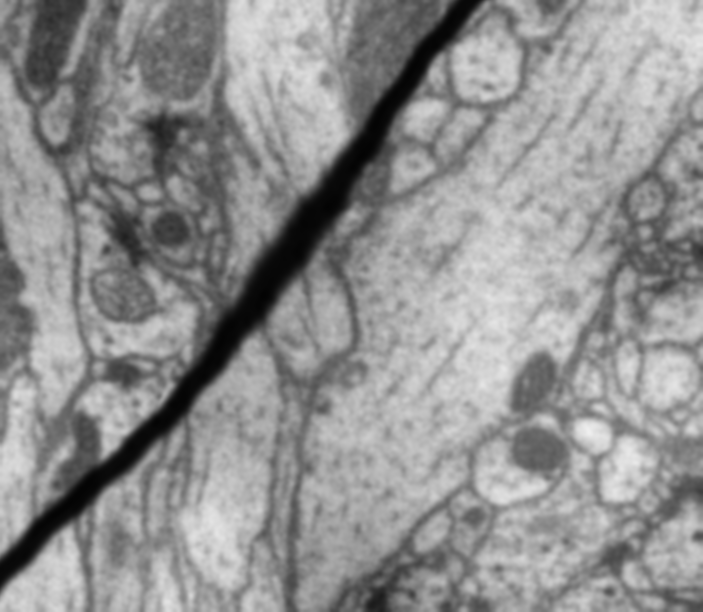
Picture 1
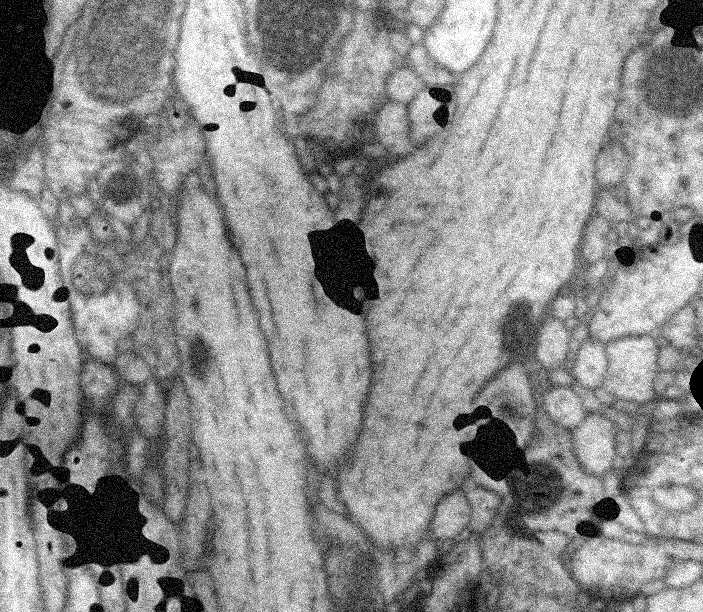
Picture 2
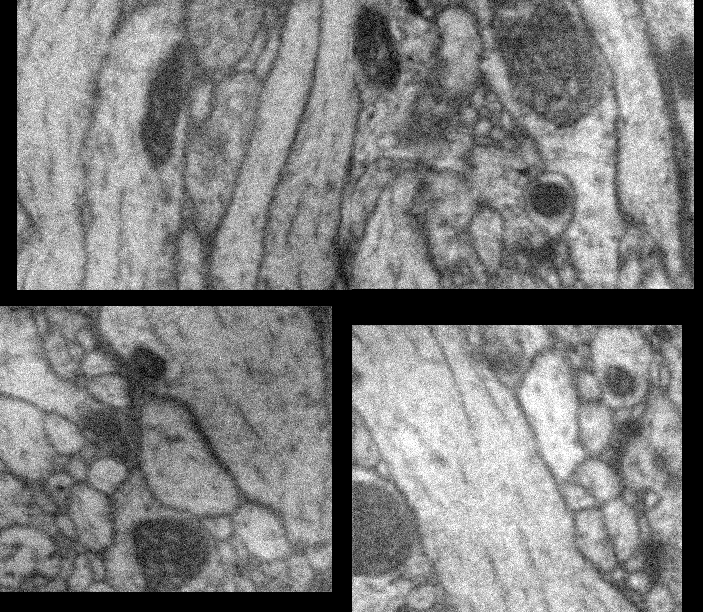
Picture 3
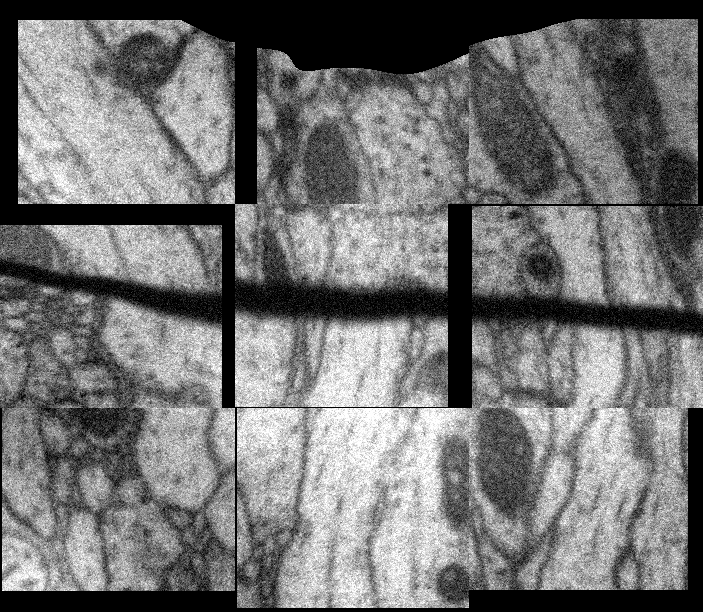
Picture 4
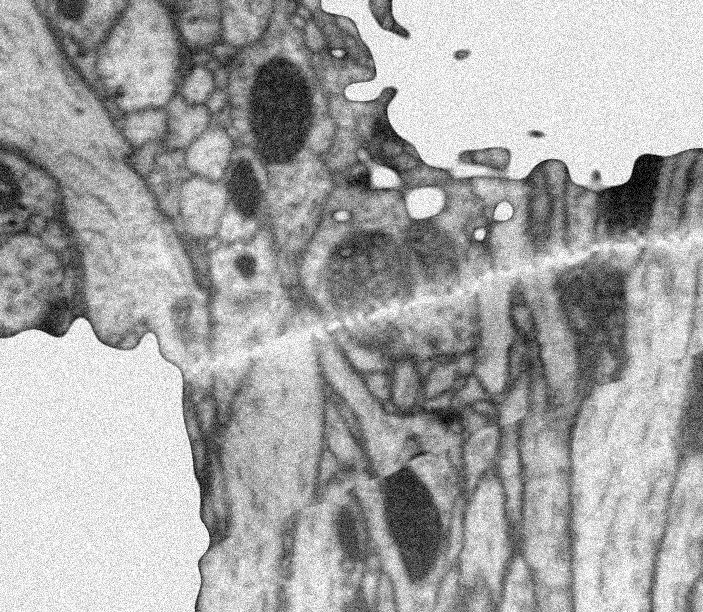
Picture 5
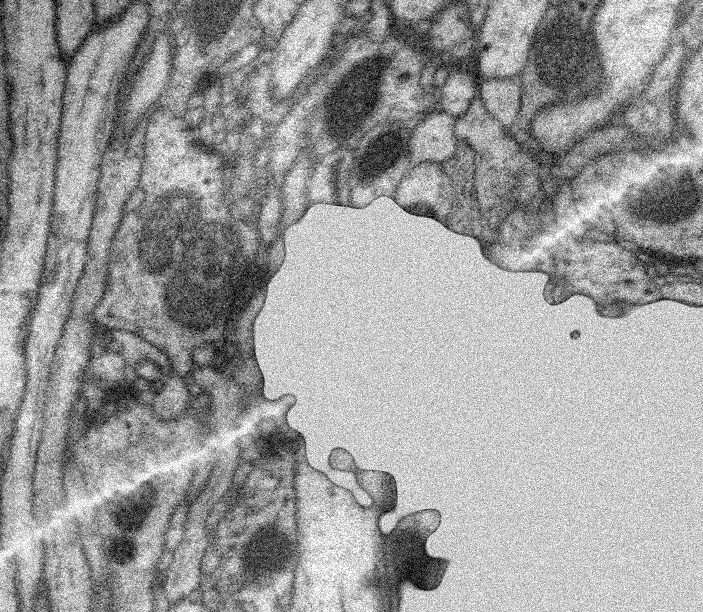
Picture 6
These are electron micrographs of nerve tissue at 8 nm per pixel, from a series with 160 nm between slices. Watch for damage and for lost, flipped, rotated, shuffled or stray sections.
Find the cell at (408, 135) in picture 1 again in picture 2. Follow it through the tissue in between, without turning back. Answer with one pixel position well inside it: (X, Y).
(403, 86)

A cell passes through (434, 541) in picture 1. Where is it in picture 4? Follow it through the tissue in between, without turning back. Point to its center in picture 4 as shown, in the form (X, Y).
(228, 513)

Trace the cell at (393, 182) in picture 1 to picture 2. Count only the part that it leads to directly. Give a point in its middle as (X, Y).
(393, 123)

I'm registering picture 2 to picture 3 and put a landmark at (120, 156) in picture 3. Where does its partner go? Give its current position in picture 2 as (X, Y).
(261, 433)

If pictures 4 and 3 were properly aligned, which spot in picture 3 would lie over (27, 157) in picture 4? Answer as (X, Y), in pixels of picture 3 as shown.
(379, 414)

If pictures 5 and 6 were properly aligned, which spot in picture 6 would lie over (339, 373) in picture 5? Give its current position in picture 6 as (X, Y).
(237, 363)

